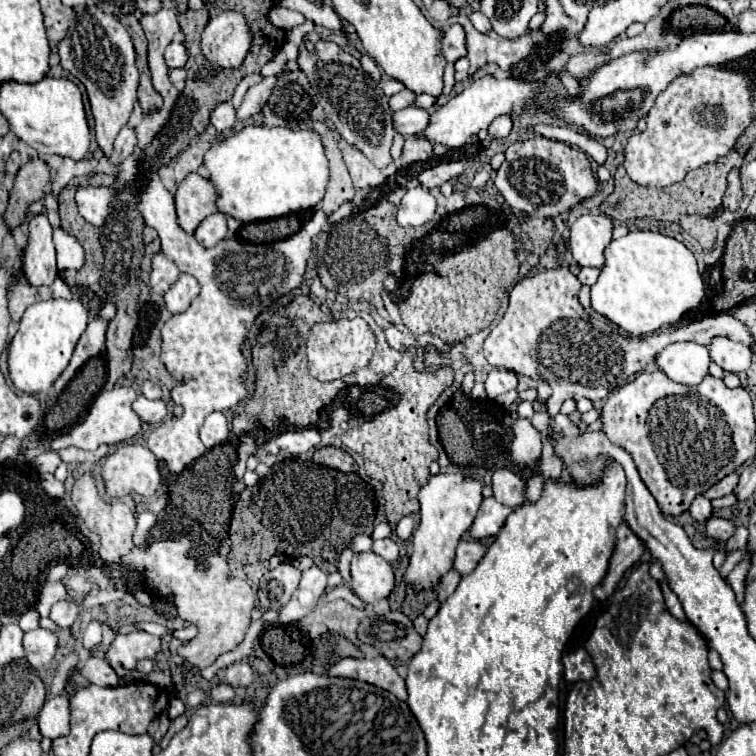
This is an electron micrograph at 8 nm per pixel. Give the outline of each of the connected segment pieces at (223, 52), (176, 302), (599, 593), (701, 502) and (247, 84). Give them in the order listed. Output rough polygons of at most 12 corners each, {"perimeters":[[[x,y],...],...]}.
{"perimeters":[[[222,12],[202,34],[206,60],[238,68],[252,36],[244,16]],[[180,274],[164,294],[166,308],[182,314],[200,292],[198,280]],[[626,522],[616,530],[618,542],[604,582],[594,590],[610,598],[624,572],[646,552],[644,542]],[[696,496],[688,512],[696,522],[712,516],[712,504]],[[259,73],[244,77],[235,89],[232,104],[238,108],[247,90],[262,81]]]}

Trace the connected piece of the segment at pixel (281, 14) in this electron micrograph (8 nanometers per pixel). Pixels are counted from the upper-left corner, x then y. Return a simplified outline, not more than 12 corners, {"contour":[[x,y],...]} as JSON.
{"contour":[[272,8],[272,24],[290,30],[304,24],[304,14],[288,8]]}

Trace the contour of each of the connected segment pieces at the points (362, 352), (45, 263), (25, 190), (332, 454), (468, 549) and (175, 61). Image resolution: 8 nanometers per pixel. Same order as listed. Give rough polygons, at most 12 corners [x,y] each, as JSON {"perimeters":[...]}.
{"perimeters":[[[362,318],[320,322],[308,366],[330,382],[368,364],[374,334]],[[44,214],[30,218],[24,274],[32,286],[56,278],[52,228]],[[42,158],[26,162],[14,180],[4,214],[14,230],[26,206],[42,200],[50,168]],[[334,446],[318,448],[314,462],[340,472],[358,472],[356,460]],[[476,540],[460,542],[454,570],[468,574],[484,556],[484,546]],[[170,42],[164,52],[168,68],[182,68],[188,50],[182,42]]]}

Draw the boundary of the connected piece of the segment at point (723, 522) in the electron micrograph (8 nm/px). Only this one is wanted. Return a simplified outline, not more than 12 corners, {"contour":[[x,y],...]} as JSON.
{"contour":[[712,516],[706,534],[712,540],[728,540],[736,530],[732,518]]}

